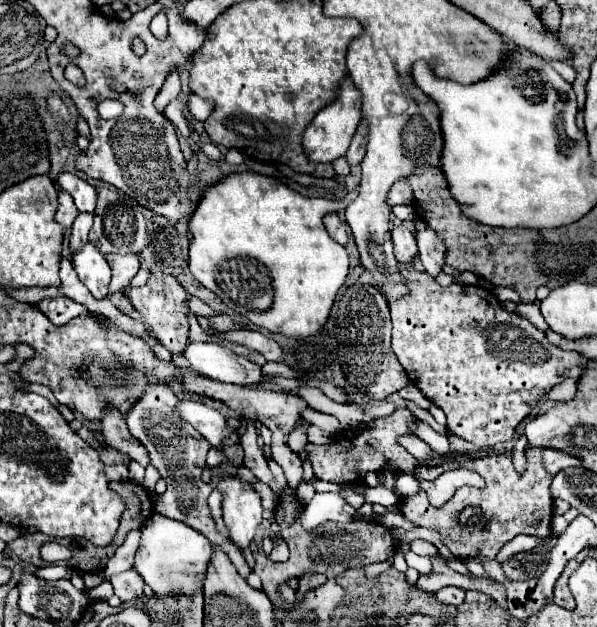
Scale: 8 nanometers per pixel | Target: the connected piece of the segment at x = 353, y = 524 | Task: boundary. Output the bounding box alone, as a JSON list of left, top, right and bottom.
[253,519,397,603]

